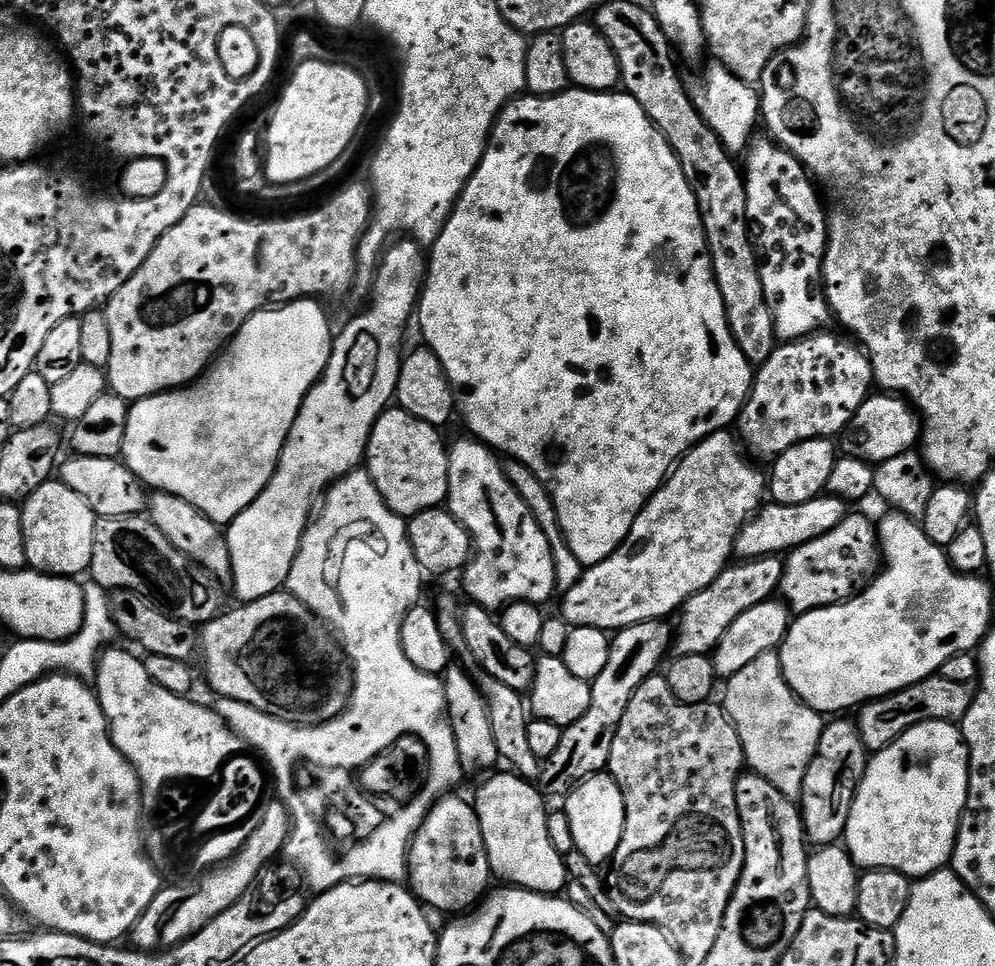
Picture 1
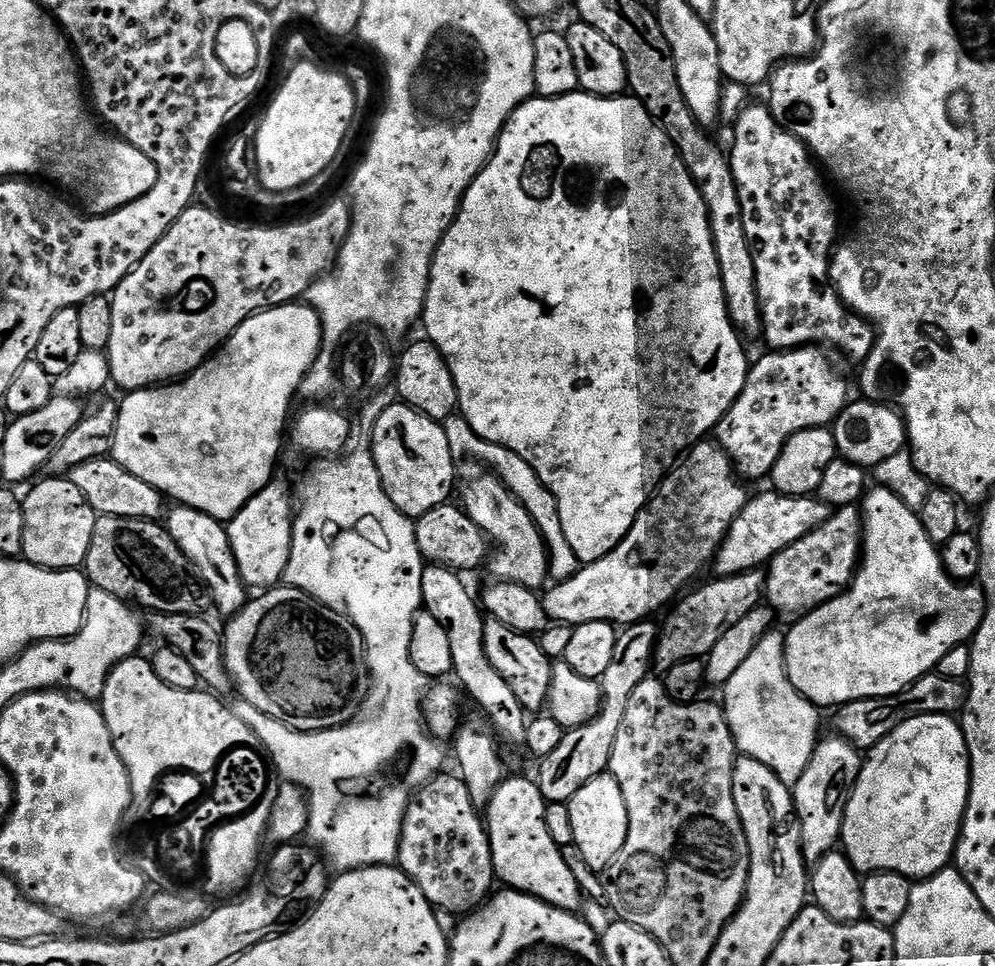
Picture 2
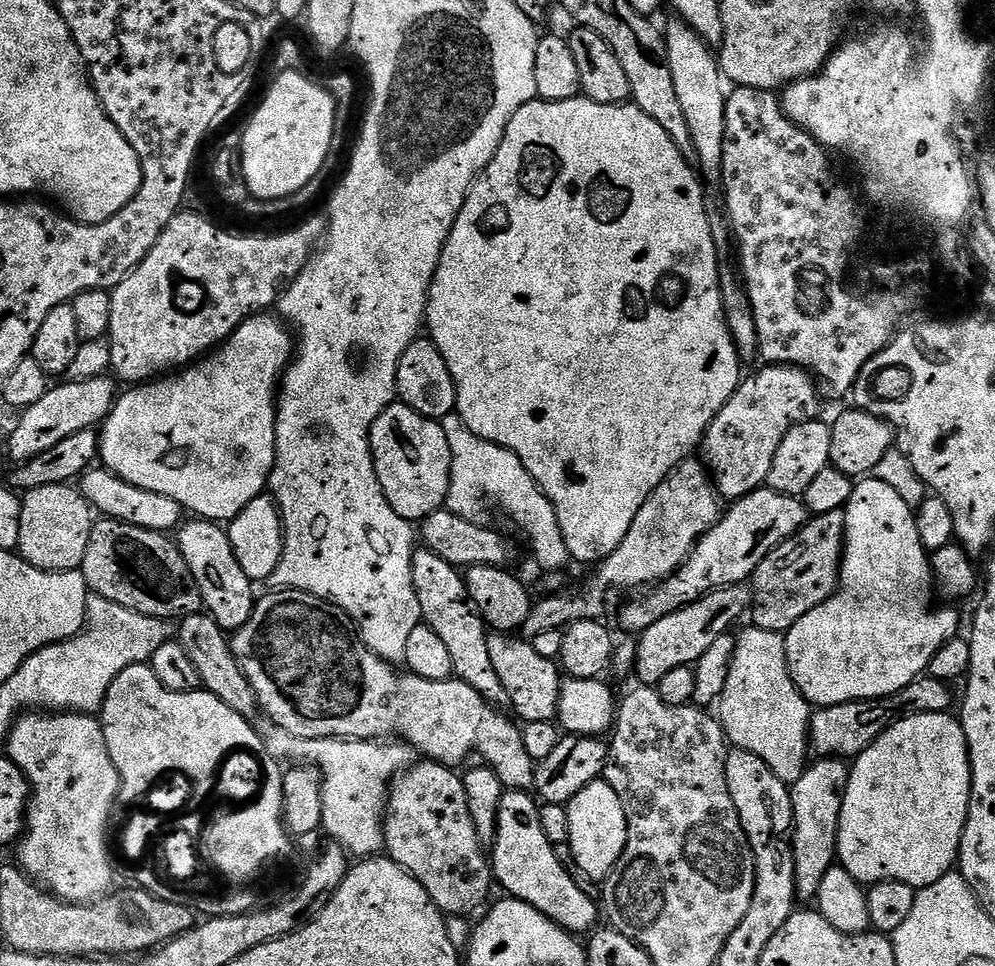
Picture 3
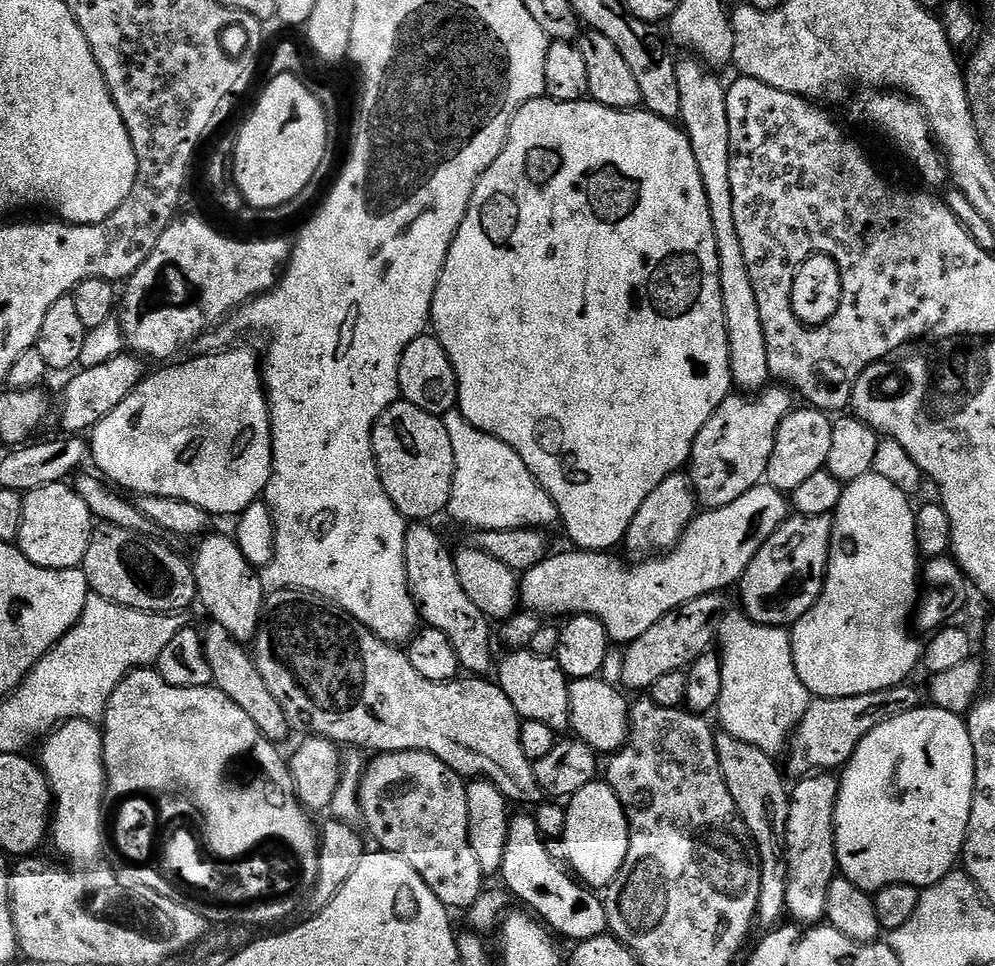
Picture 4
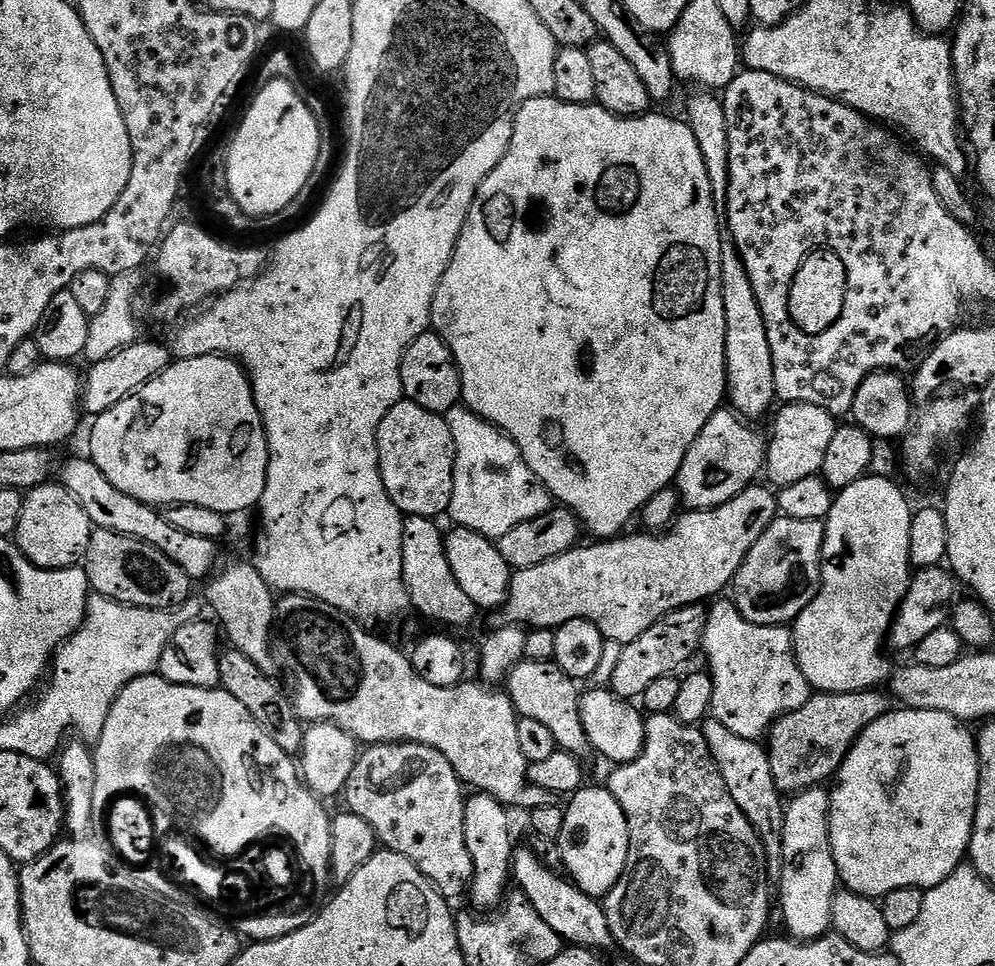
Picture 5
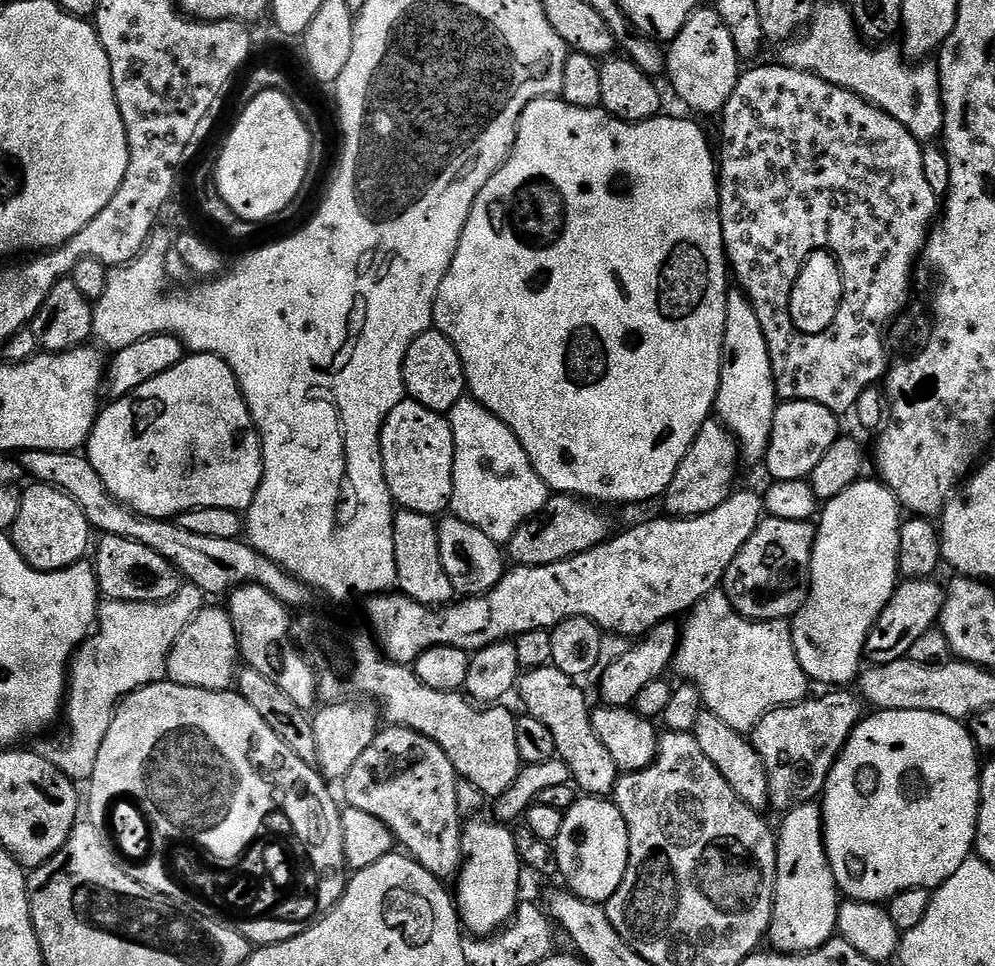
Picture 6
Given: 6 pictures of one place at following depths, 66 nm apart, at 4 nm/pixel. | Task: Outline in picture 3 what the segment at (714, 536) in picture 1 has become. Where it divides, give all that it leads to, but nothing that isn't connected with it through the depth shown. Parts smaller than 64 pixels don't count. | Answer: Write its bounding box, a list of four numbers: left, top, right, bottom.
[523,458,721,638]

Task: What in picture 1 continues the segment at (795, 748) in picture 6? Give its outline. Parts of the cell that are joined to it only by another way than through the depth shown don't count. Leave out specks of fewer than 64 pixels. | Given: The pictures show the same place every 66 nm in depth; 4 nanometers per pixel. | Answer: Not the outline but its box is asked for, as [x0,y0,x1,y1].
[854,674,976,753]

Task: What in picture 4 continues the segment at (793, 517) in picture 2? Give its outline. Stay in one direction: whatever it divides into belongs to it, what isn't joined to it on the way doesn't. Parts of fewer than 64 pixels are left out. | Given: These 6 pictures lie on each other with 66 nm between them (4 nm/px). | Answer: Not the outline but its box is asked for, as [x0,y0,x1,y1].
[520,482,790,646]

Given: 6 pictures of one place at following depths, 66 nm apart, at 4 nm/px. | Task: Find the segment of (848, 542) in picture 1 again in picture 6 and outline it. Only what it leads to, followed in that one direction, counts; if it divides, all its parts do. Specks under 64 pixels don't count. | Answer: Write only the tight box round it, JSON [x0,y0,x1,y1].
[722,518,816,620]

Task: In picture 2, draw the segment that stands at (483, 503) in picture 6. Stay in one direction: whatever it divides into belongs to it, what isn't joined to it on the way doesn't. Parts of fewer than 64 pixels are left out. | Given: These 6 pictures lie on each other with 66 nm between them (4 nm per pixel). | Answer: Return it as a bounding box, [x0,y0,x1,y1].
[442,414,582,582]

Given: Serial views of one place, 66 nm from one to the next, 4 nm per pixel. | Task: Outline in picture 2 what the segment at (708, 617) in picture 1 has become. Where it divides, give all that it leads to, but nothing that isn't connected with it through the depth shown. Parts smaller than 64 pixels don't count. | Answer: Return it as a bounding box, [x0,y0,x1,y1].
[654,570,766,673]

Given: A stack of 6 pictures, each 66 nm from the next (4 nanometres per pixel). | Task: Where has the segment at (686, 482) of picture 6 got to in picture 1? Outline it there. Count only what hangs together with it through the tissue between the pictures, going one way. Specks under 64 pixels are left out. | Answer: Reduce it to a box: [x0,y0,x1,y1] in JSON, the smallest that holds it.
[738,330,873,462]

